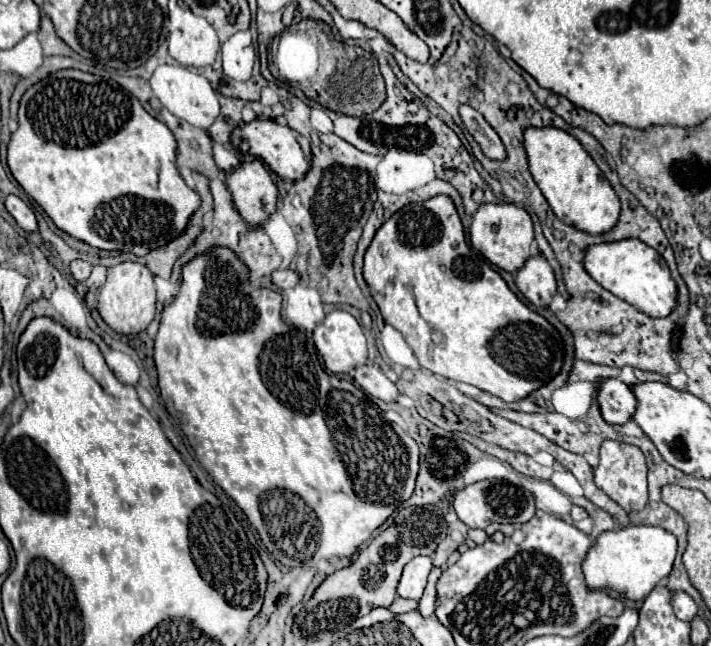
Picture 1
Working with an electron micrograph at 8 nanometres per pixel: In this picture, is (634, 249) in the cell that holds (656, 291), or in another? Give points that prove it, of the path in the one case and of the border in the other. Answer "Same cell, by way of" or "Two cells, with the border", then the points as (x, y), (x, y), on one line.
Same cell, by way of (650, 290)

